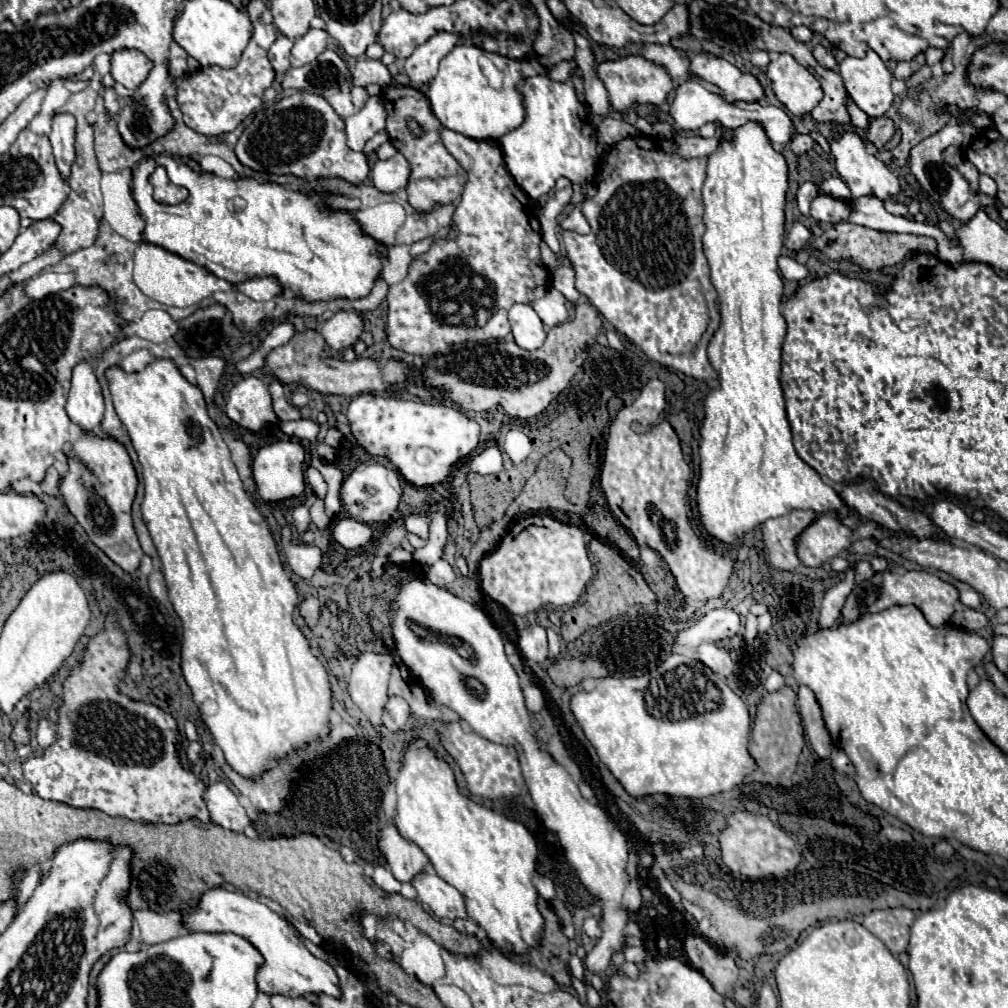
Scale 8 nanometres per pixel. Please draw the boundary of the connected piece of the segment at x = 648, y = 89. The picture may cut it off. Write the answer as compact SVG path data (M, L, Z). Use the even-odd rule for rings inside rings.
M640 55L624 57L624 59L618 59L618 61L604 61L604 63L598 65L598 75L600 75L602 83L606 85L606 89L610 93L610 103L616 111L628 109L634 101L638 101L640 105L658 107L658 105L666 103L670 91L674 89L674 81L670 79L670 75L662 67L646 61Z

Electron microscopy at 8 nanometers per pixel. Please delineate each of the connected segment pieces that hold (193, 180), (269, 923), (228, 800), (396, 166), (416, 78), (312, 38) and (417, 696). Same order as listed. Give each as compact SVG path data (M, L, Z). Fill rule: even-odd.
M160 155L156 159L142 161L132 171L132 195L140 207L140 215L146 221L146 229L142 239L154 245L160 245L196 265L202 265L216 277L226 279L228 283L242 283L254 277L278 277L284 289L294 291L298 297L306 301L328 301L328 299L360 299L366 297L374 285L374 279L382 273L380 255L374 257L370 251L380 249L372 237L368 237L352 213L348 211L330 211L322 203L322 195L308 195L302 191L292 191L288 187L276 183L258 183L254 179L220 179L210 173L196 173L186 163L178 165L172 157ZM156 165L166 167L168 177L176 181L176 185L188 189L188 199L178 205L162 205L152 197L150 175Z
M226 889L206 891L198 903L198 907L186 915L186 927L192 931L208 931L208 933L236 933L250 941L264 957L264 967L258 971L256 981L258 989L268 995L286 995L286 997L310 997L312 993L328 993L330 997L340 997L340 979L336 971L326 961L314 957L304 941L292 929L292 923L260 903L254 897L246 897L244 893L234 893Z
M222 781L208 785L204 799L210 809L212 821L216 825L222 825L224 829L230 829L236 833L244 833L246 827L254 825L254 821L248 817L246 809L240 805L234 791L228 785L224 785Z
M398 151L394 157L376 163L370 171L370 177L378 191L396 193L398 189L404 189L408 185L408 173L410 173L410 165L406 157Z
M438 33L424 45L418 45L404 63L404 73L410 79L408 87L420 89L430 83L438 73L438 63L454 49L454 45L458 45L458 35L454 33Z
M310 29L306 35L294 41L290 59L292 67L302 67L306 63L312 63L326 47L328 47L328 33L324 29Z
M394 665L392 669L392 677L390 677L390 689L388 695L398 695L402 699L406 699L406 703L410 705L410 711L416 717L424 717L424 719L442 719L442 707L436 705L428 693L424 691L424 687L410 675L406 665Z

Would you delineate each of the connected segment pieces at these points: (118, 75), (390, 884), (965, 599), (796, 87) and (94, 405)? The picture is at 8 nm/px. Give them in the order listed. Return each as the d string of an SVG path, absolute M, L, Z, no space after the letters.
M120 49L112 53L112 77L126 89L136 89L152 69L152 61L138 49Z
M376 867L372 879L374 879L374 883L380 885L386 893L398 893L398 891L400 891L400 883L394 879L394 875L392 875L386 867Z
M965 585L958 586L960 601L973 609L981 609L982 607L982 596L977 593L973 588Z
M788 53L774 57L768 65L766 75L770 87L774 89L774 95L794 115L810 113L822 99L820 81Z
M84 359L72 371L72 389L68 393L66 413L84 431L96 433L104 417L102 387L96 379L96 361Z

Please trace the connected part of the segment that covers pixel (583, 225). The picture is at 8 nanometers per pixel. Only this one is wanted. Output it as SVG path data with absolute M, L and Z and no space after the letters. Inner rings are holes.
M576 207L563 219L561 228L563 230L577 231L579 234L588 234L591 231L590 225L579 207Z

